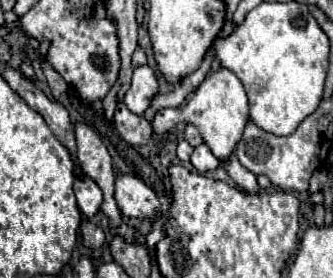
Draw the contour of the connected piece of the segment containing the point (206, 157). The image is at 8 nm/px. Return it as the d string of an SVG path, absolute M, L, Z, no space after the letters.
M201 144L201 146L197 146L197 148L193 150L193 154L191 154L191 164L193 164L199 172L205 173L209 172L209 170L215 170L221 162L211 154L211 150L209 150L207 144Z

